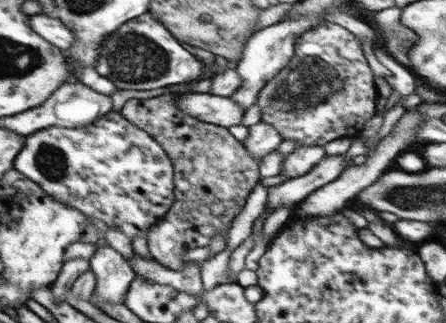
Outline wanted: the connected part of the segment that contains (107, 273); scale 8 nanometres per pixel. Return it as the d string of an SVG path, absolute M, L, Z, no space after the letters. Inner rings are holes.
M103 242L90 259L90 270L96 279L94 293L103 301L123 304L125 294L137 276L127 260Z

